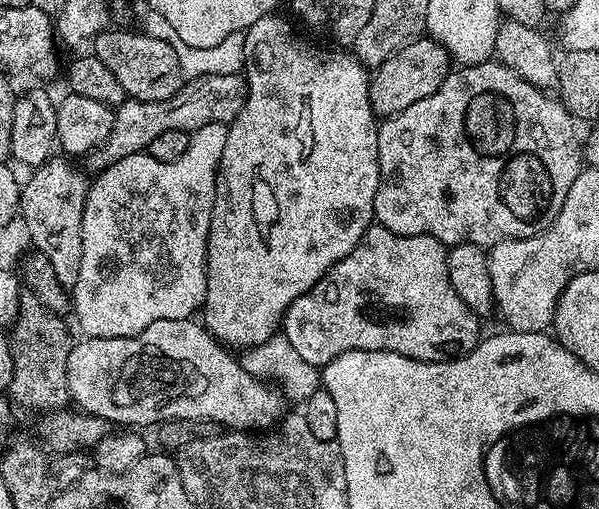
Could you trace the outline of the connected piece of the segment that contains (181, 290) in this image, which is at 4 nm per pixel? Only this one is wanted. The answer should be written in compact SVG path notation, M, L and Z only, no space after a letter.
M211 124L211 125L210 125L210 126L202 126L202 127L201 127L201 128L200 128L200 129L199 129L199 130L198 130L198 131L196 131L196 132L193 132L193 133L191 133L191 135L190 135L190 146L186 146L186 152L185 152L185 153L184 153L184 154L182 154L182 158L178 158L178 162L158 162L158 161L157 161L157 160L155 160L155 159L154 159L154 158L150 158L150 157L149 157L149 156L148 156L148 154L147 154L147 151L143 151L143 152L135 152L135 153L134 153L134 154L130 154L130 155L129 155L129 156L127 156L127 157L126 157L126 158L122 158L122 159L121 159L121 160L119 160L119 161L118 161L118 162L114 162L114 163L113 163L113 164L111 164L111 166L109 166L109 167L108 167L108 168L105 168L105 169L104 169L104 171L103 171L103 172L101 172L101 173L99 173L99 175L97 175L97 176L96 176L96 177L95 177L95 179L96 179L96 180L95 180L95 179L93 179L93 180L92 180L92 181L91 181L91 183L89 183L89 186L88 186L88 193L87 193L87 194L86 194L86 202L85 202L85 203L84 203L84 213L83 213L83 214L82 214L82 266L81 266L81 267L80 267L80 269L79 269L79 270L78 270L78 282L77 282L77 283L76 283L76 284L75 284L75 285L74 285L74 287L72 287L72 288L71 288L71 290L70 290L70 304L71 304L71 307L72 307L72 308L73 308L73 309L74 309L74 316L75 316L75 312L76 312L76 320L77 320L77 322L78 322L78 323L80 323L80 328L81 328L81 330L82 330L82 331L84 331L84 334L87 334L87 335L88 335L88 336L89 336L89 337L93 337L93 336L97 336L97 337L98 337L98 338L126 338L126 337L127 337L127 336L136 336L136 335L138 335L138 333L139 333L139 332L141 332L141 331L142 331L142 330L146 330L146 326L150 326L150 325L151 325L151 324L153 324L153 323L154 323L154 322L158 322L158 321L159 321L159 320L186 320L186 319L189 319L189 318L192 318L192 317L195 317L195 316L196 316L196 315L197 315L197 313L199 313L199 312L200 312L200 311L201 311L201 309L203 309L203 306L204 306L204 295L205 295L205 294L206 294L206 254L207 254L207 253L208 253L208 235L209 235L209 234L210 234L210 218L211 218L211 217L212 217L212 211L213 211L213 210L214 210L214 198L215 198L215 197L216 197L216 171L217 171L217 170L218 170L218 166L219 166L219 165L220 165L220 159L221 159L221 158L222 158L222 150L226 150L226 138L227 138L227 137L228 137L228 130L229 130L229 125L227 125L227 124Z

